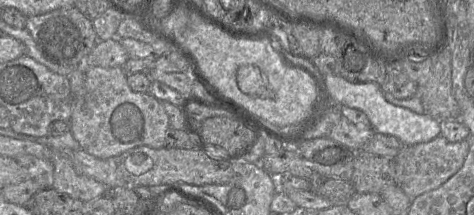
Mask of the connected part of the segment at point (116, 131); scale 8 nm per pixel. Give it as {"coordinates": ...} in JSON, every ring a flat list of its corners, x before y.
{"coordinates":[[89,67,81,96,73,99,69,126,83,151,106,160,137,146,165,147,170,124,162,102,150,92,133,91,122,67]]}

